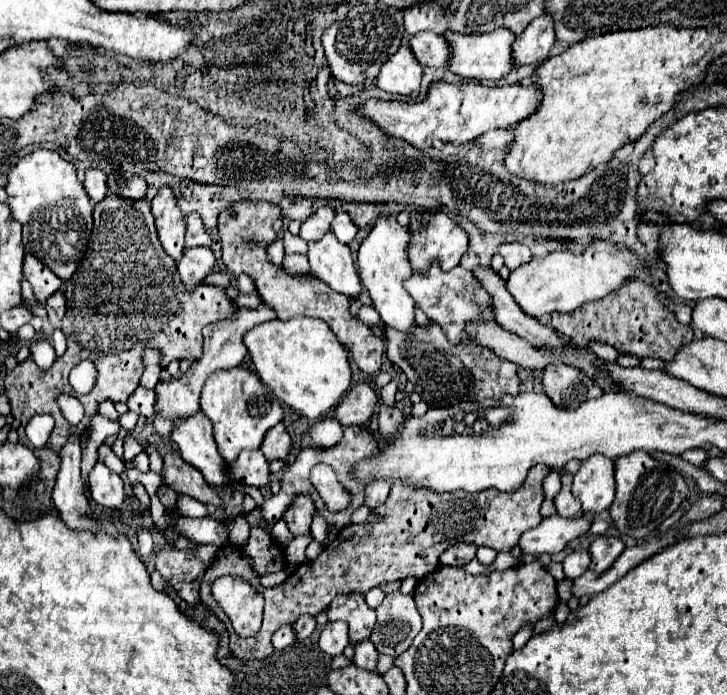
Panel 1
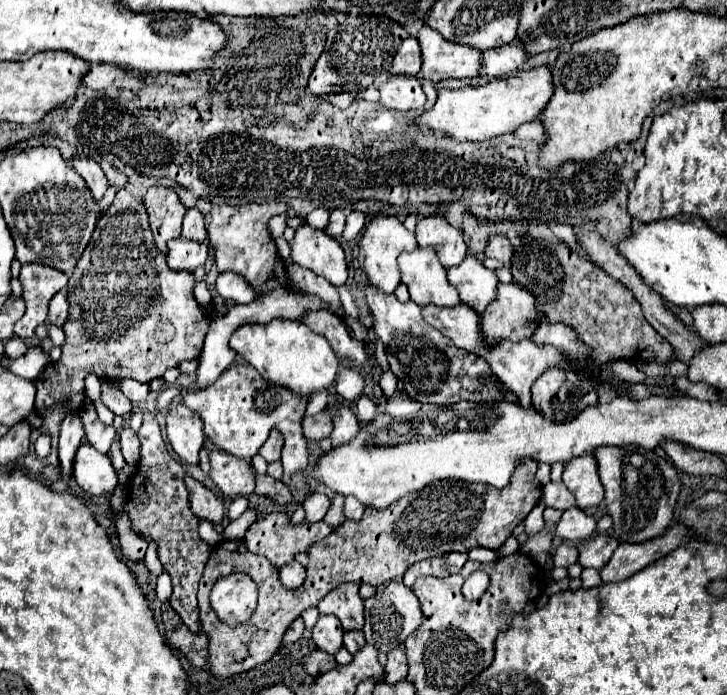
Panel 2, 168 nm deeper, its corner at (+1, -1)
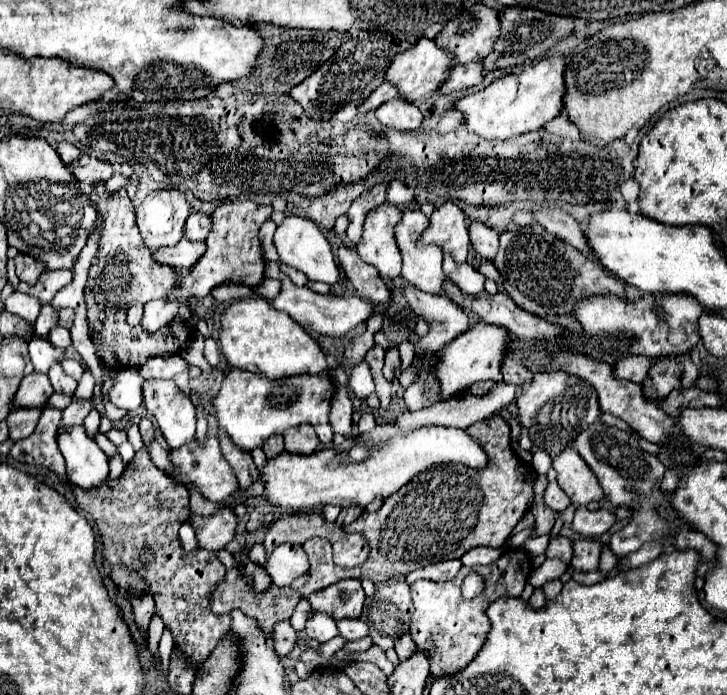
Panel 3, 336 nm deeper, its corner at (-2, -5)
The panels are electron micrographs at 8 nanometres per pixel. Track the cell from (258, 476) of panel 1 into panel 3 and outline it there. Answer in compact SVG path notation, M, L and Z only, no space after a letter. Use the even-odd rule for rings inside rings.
M214 430L208 432L208 440L202 446L198 446L198 442L192 442L192 444L184 444L184 448L178 448L178 450L172 450L170 452L170 460L172 464L178 468L178 472L174 474L174 480L178 482L192 482L206 500L210 502L222 502L226 500L228 496L236 494L240 490L238 486L238 478L236 474L232 472L232 468L228 466L228 462L224 460L222 452L220 452L220 444L218 444L218 436Z

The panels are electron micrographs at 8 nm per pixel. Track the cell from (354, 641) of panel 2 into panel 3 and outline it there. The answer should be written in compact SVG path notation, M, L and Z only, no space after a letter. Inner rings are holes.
M340 620L338 630L344 640L360 640L368 636L368 626L362 620Z

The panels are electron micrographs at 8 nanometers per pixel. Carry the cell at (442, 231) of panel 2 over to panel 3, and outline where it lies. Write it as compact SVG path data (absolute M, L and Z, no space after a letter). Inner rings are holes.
M446 202L440 208L436 208L430 216L428 228L422 232L420 238L426 244L440 246L442 252L448 252L456 264L466 262L470 246L468 226L464 212L456 204Z

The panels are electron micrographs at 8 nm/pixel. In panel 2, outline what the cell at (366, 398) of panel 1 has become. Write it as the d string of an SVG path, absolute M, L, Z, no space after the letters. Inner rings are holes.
M319 412L315 416L305 416L301 420L301 428L303 428L303 436L309 440L309 442L319 442L323 438L327 438L333 430L333 424L331 424L331 416L327 412Z

